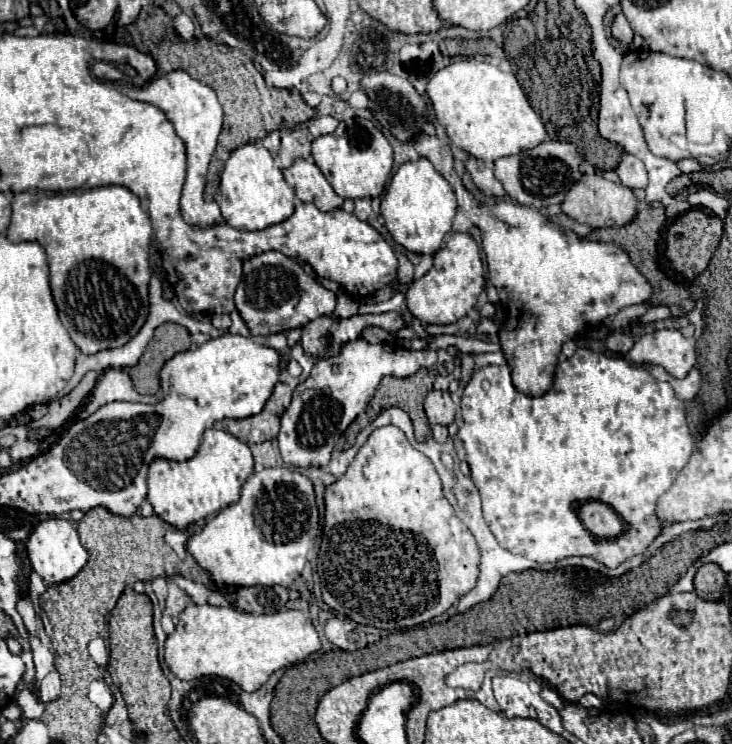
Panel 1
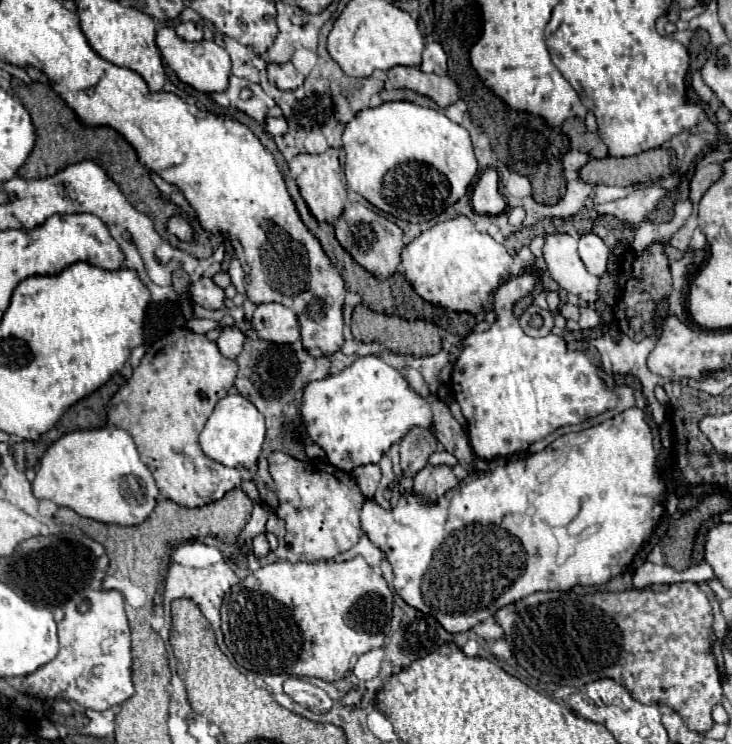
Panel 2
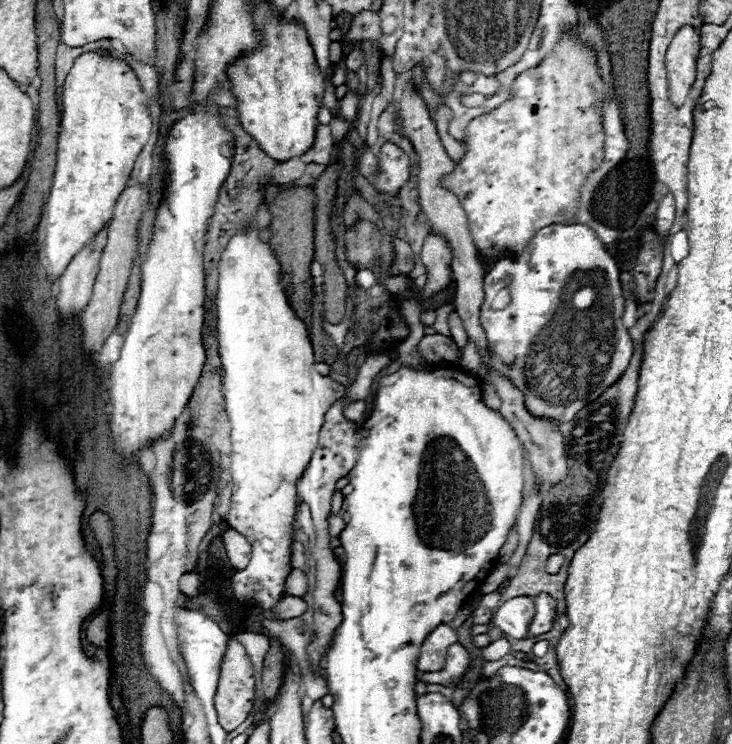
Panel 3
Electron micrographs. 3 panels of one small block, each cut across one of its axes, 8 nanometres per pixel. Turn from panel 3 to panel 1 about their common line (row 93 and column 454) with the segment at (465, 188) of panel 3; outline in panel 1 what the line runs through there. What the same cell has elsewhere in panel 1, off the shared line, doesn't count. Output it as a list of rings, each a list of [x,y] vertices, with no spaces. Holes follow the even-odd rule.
[[[396,426],[374,430],[348,466],[348,472],[326,488],[324,536],[318,554],[322,600],[358,624],[396,630],[412,628],[440,616],[462,594],[474,588],[478,562],[480,554],[474,536],[444,498],[432,462],[414,450]]]

